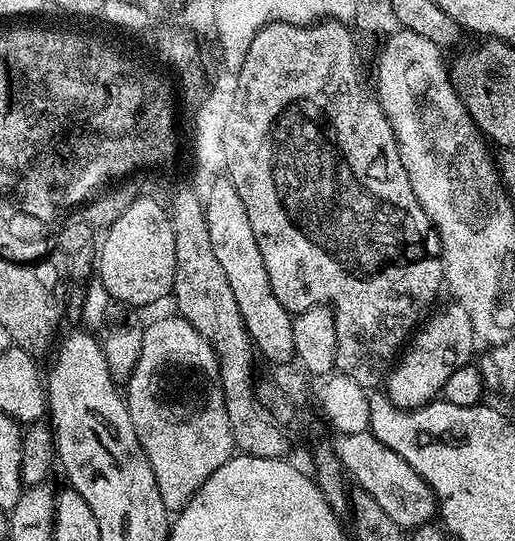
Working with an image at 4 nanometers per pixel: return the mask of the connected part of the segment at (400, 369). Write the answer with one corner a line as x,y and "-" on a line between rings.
450,303
447,309
440,310
432,317
413,334
412,343
405,346
384,382
385,396
402,410
419,409
422,405
430,404
441,394
452,371
471,364
473,358
470,356
474,353
476,334
472,319
468,319
468,311
464,311
460,304

